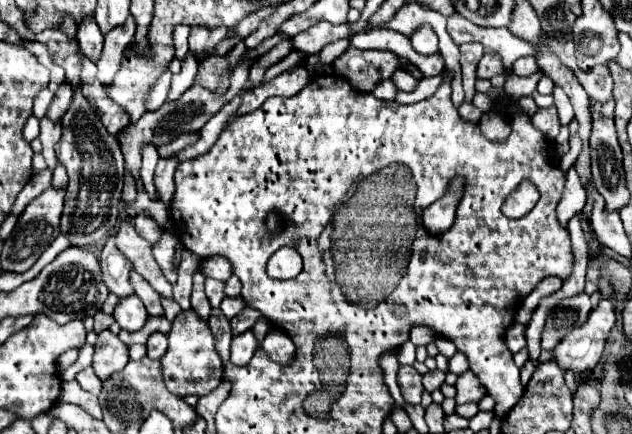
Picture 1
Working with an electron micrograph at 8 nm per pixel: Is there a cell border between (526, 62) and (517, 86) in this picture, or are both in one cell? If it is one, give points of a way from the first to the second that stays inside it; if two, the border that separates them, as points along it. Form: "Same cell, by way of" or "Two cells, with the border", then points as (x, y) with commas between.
Two cells, with the border (511, 72), (512, 74), (517, 74), (520, 76), (531, 76), (534, 72), (538, 71), (538, 68)

